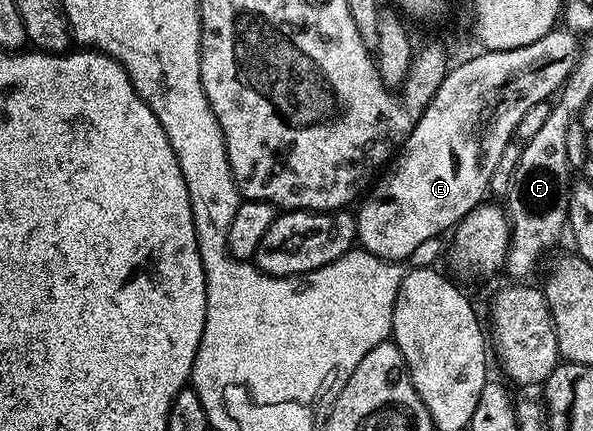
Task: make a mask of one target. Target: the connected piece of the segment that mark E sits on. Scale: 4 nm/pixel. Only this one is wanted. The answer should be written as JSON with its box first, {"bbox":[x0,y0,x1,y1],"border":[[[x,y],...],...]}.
{"bbox":[354,30,577,261],"border":[[[568,30],[560,35],[560,47],[552,37],[545,37],[518,49],[478,51],[468,53],[465,59],[457,58],[448,68],[446,81],[442,81],[442,89],[438,89],[438,97],[434,97],[430,109],[426,109],[422,121],[391,164],[392,172],[388,176],[385,174],[367,192],[368,200],[365,201],[360,216],[355,216],[354,219],[359,246],[379,259],[408,261],[411,260],[414,249],[422,245],[422,241],[443,236],[443,231],[451,232],[452,222],[463,211],[470,209],[474,201],[489,194],[494,165],[498,163],[504,144],[513,138],[512,130],[515,132],[519,128],[526,105],[539,98],[545,90],[544,86],[559,71],[561,80],[568,79],[577,49],[576,34]]]}

